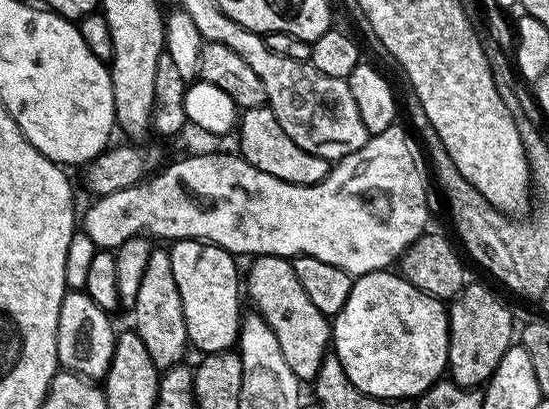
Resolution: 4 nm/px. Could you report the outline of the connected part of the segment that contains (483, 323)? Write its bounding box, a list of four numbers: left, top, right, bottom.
[447,282,515,388]

